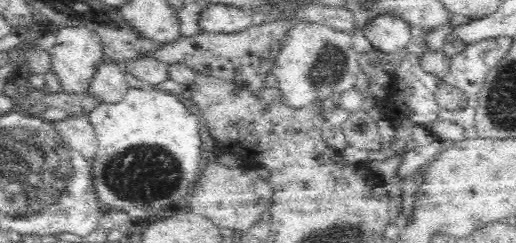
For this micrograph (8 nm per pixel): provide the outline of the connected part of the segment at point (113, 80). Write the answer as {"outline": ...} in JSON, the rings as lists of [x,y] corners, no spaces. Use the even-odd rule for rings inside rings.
{"outline":[[[105,60],[96,68],[89,91],[99,95],[103,103],[118,103],[124,99],[128,87],[124,67]]]}

